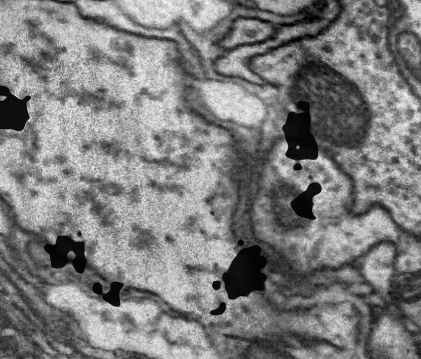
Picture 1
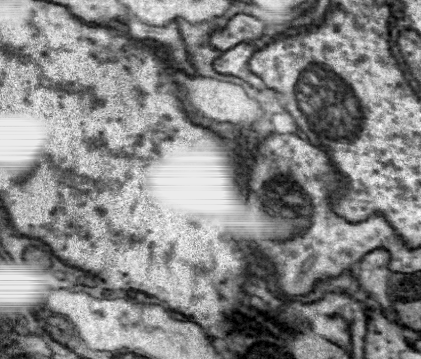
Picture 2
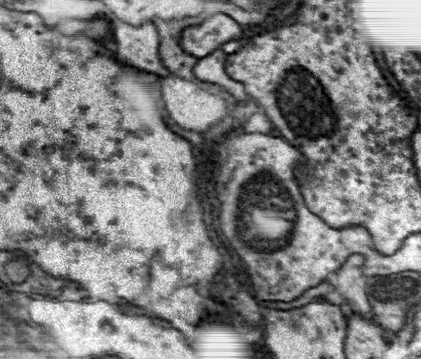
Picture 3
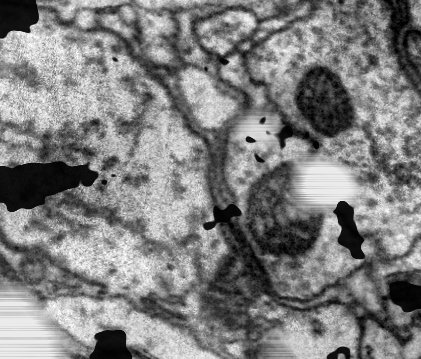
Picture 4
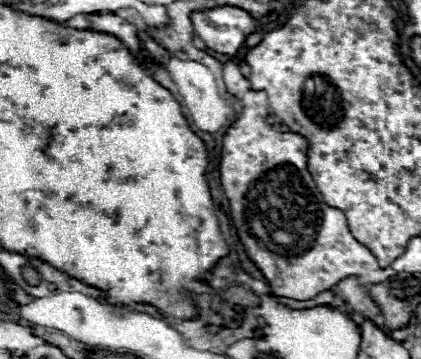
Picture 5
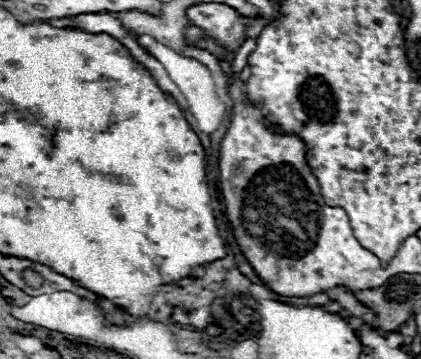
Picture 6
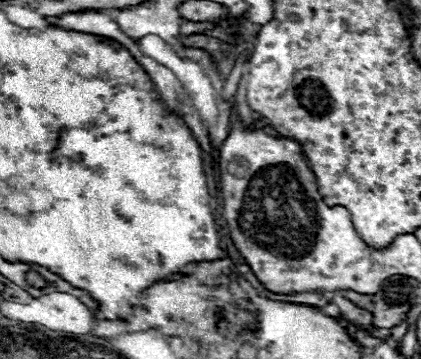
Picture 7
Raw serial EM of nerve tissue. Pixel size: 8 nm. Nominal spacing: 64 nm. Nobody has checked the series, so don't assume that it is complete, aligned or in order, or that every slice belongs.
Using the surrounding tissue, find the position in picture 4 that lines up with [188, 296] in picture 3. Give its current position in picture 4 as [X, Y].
[206, 292]

